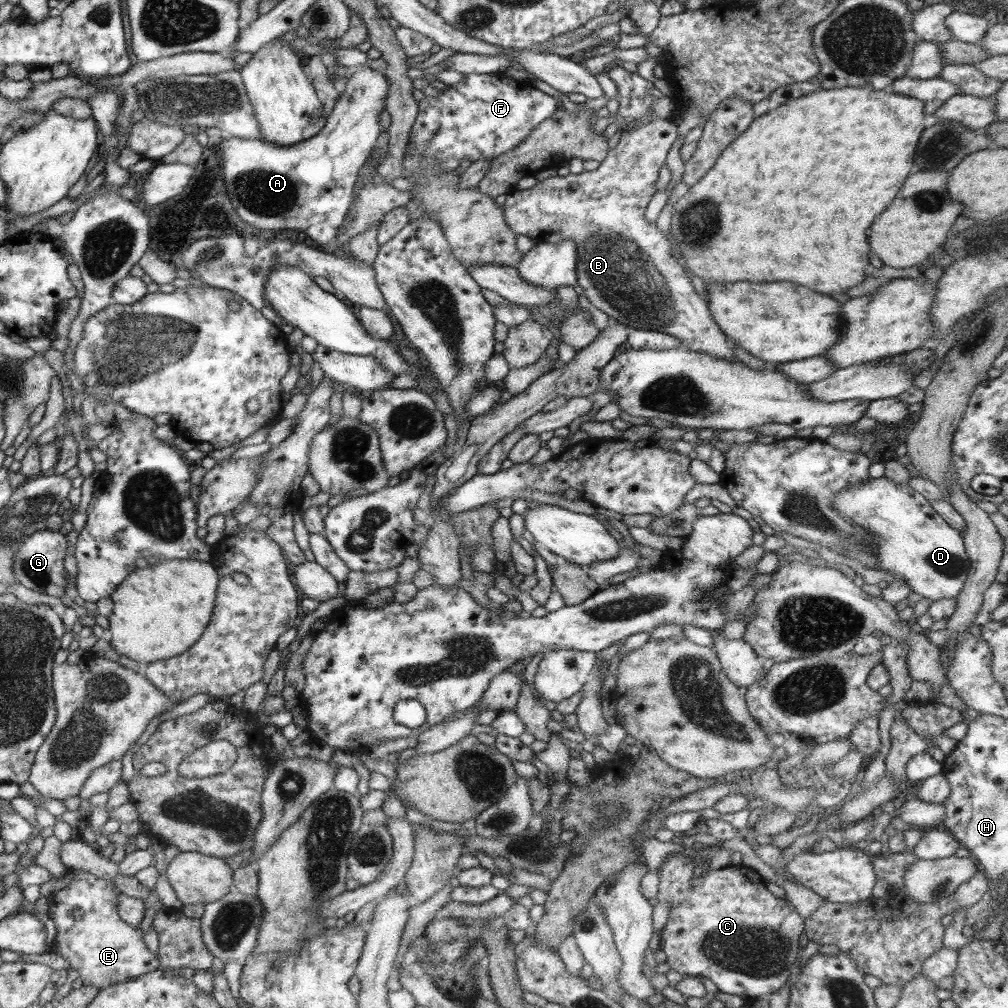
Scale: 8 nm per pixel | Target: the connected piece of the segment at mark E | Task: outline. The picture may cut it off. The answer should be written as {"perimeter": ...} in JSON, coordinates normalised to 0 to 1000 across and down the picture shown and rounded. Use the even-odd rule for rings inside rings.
{"perimeter":[[[79,861],[68,862],[65,868],[72,871],[68,877],[47,890],[48,907],[57,921],[55,940],[52,943],[68,954],[70,961],[78,965],[83,977],[90,977],[101,982],[110,977],[123,975],[128,971],[137,971],[139,968],[158,961],[159,952],[155,945],[151,945],[145,939],[141,932],[142,925],[134,918],[127,917],[118,908],[117,889],[121,885],[118,885],[117,878]]]}

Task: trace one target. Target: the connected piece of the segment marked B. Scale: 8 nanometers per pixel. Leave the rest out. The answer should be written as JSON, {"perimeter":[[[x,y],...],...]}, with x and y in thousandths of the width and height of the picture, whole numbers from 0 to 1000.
{"perimeter":[[[649,117],[631,130],[615,135],[611,147],[603,150],[602,157],[590,169],[546,175],[522,188],[510,187],[497,204],[500,220],[510,232],[520,232],[533,241],[544,239],[554,242],[559,238],[569,238],[573,252],[572,282],[577,285],[578,293],[604,315],[620,321],[624,326],[664,331],[687,349],[705,351],[712,357],[732,358],[724,337],[706,315],[701,300],[690,290],[679,262],[675,262],[664,233],[655,229],[651,220],[645,221],[639,213],[643,200],[652,190],[653,171],[661,163],[663,149],[667,148],[672,137],[673,122],[669,118]]]}

